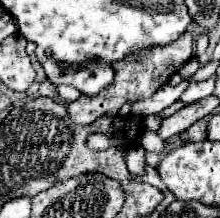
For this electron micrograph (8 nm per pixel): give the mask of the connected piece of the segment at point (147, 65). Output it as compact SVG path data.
M183 33L173 45L165 45L165 47L157 47L157 49L149 49L149 53L139 53L137 57L131 57L129 61L121 61L121 63L113 63L115 69L115 81L101 89L101 93L97 93L95 97L87 97L81 95L79 99L67 103L67 111L69 117L79 123L79 125L89 125L93 123L99 115L103 113L119 113L119 109L123 107L123 103L131 101L131 99L145 99L151 97L163 83L167 83L167 79L179 71L183 67L185 61L189 61L193 57L193 47L191 47L193 39L189 33Z

